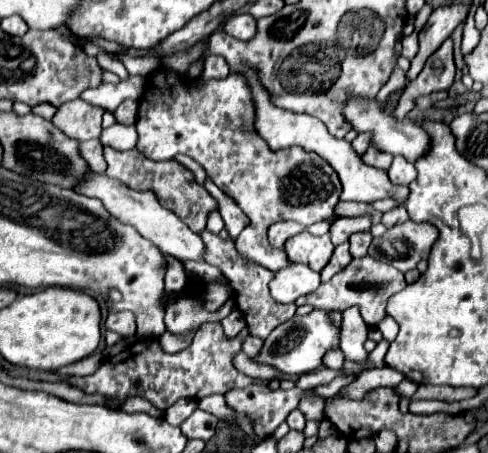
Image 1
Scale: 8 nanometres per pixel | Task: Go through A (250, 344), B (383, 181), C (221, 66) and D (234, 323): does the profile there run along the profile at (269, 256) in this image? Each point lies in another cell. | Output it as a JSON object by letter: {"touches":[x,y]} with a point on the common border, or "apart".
{"A":"apart","B":{"touches":[289,145]},"C":{"touches":[215,78]},"D":"apart"}

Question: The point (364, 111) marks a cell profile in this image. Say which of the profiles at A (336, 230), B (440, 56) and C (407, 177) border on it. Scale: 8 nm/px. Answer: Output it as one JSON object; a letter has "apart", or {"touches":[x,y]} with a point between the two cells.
{"A":"apart","B":{"touches":[397,117]},"C":{"touches":[404,158]}}

